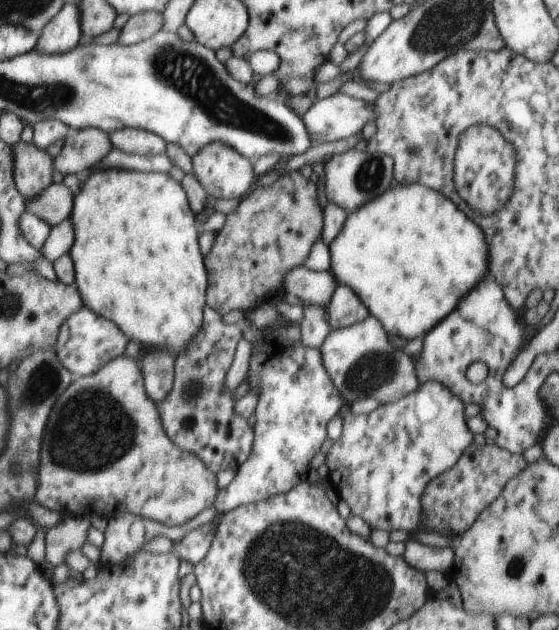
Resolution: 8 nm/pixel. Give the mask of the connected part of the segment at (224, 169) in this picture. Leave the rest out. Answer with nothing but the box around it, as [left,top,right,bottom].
[192,142,254,200]

